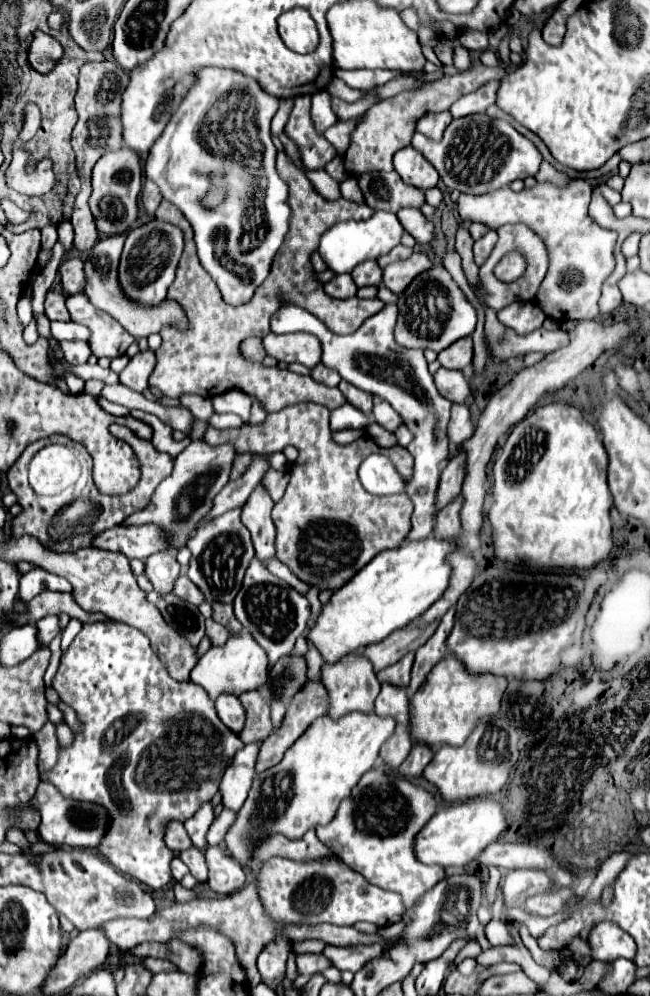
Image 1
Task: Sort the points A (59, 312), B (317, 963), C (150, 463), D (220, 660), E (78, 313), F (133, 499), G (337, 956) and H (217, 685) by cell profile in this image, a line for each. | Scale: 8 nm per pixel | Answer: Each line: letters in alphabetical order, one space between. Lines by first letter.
A
B
C F
D H
E
G

